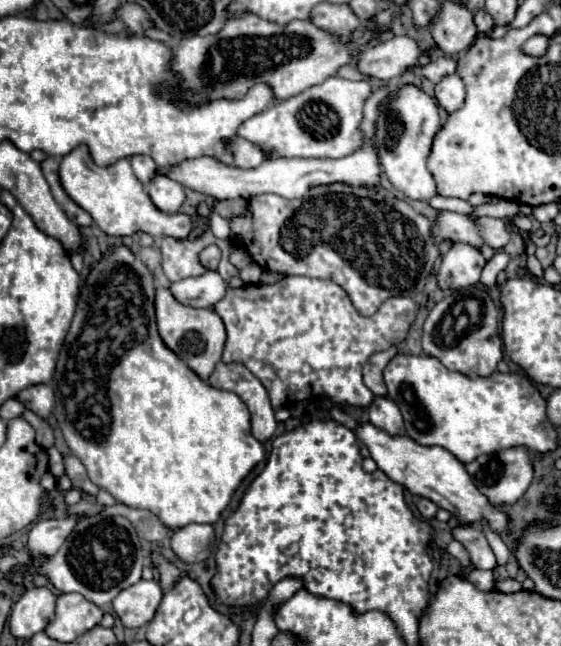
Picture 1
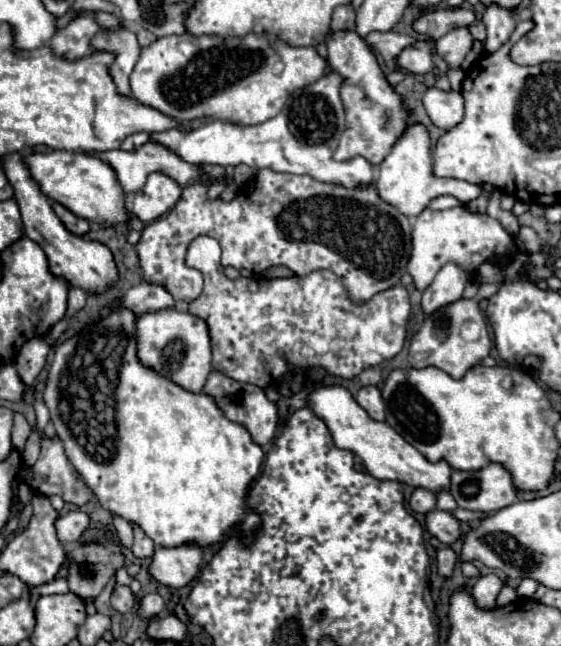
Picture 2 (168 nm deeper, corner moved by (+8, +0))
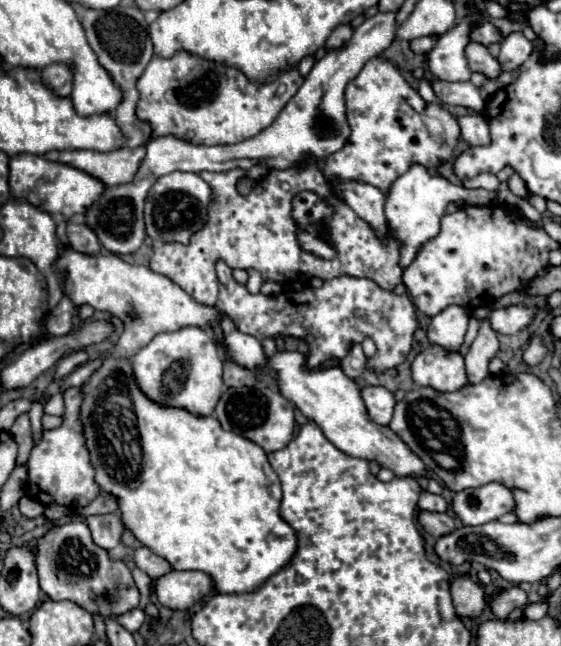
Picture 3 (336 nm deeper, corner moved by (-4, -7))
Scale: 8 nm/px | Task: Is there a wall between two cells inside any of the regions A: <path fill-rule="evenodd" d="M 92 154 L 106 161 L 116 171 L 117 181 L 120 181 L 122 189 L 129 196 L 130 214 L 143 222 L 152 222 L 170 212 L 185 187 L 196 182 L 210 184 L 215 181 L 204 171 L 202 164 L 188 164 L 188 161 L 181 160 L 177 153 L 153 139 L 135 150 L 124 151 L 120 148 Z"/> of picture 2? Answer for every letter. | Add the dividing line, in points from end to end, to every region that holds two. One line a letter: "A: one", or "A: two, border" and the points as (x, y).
A: two, border (182, 189), (169, 176), (161, 172), (153, 172), (143, 185), (129, 196)

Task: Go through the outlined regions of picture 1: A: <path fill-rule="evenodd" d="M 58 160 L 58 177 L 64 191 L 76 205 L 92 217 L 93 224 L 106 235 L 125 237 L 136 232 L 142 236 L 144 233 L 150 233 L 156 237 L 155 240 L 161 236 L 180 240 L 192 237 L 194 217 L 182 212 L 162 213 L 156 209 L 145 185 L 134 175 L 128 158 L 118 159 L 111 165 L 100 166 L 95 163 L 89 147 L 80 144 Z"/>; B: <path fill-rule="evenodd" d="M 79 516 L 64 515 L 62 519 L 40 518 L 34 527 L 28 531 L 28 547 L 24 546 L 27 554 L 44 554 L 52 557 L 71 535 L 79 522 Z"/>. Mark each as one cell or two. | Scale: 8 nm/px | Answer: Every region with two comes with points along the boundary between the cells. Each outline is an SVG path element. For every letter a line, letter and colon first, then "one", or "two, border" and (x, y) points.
A: one
B: one

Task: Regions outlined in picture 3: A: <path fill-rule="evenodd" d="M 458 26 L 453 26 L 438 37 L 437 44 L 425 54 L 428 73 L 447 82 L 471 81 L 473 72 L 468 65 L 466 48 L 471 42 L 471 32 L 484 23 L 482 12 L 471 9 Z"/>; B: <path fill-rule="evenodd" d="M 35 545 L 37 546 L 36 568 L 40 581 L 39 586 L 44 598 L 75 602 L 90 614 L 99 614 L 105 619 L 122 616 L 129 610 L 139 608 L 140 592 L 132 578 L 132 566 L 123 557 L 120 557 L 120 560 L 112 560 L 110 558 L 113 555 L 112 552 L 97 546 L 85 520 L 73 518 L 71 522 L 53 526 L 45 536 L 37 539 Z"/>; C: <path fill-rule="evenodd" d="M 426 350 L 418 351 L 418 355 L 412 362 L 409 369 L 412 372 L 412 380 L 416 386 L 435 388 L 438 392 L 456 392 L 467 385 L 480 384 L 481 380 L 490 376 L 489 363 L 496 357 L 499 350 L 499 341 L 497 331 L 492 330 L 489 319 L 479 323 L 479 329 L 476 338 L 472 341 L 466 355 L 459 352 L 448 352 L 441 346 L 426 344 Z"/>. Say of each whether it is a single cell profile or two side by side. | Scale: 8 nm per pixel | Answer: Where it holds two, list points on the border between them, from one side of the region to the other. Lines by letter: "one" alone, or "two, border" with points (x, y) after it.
A: one
B: one
C: two, border (463, 355), (465, 370), (467, 384)

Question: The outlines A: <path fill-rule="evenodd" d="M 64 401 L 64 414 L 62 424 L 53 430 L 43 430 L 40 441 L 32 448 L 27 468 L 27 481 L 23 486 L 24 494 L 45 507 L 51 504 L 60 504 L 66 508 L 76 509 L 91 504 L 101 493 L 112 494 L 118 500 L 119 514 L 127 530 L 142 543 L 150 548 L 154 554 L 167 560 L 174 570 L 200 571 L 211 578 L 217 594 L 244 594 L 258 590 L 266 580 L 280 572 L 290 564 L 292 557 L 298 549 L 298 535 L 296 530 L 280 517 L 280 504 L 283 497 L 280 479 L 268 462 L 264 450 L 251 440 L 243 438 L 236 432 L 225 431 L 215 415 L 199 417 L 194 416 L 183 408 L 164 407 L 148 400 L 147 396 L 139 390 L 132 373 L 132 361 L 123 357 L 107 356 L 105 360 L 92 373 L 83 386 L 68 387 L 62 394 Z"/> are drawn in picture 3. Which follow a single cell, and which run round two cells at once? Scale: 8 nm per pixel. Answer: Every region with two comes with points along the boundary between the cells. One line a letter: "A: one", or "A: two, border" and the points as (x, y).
A: two, border (83, 386), (79, 410), (80, 424), (94, 469), (94, 481), (101, 490)

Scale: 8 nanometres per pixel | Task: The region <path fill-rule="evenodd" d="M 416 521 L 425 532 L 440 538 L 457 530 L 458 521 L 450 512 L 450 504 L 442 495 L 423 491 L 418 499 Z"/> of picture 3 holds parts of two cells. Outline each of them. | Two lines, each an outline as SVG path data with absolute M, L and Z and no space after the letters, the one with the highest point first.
M423 491L418 499L417 509L419 511L447 512L450 510L450 504L442 495L431 494L429 491Z
M450 510L447 512L419 511L416 521L425 532L436 539L454 532L458 527L458 521Z

